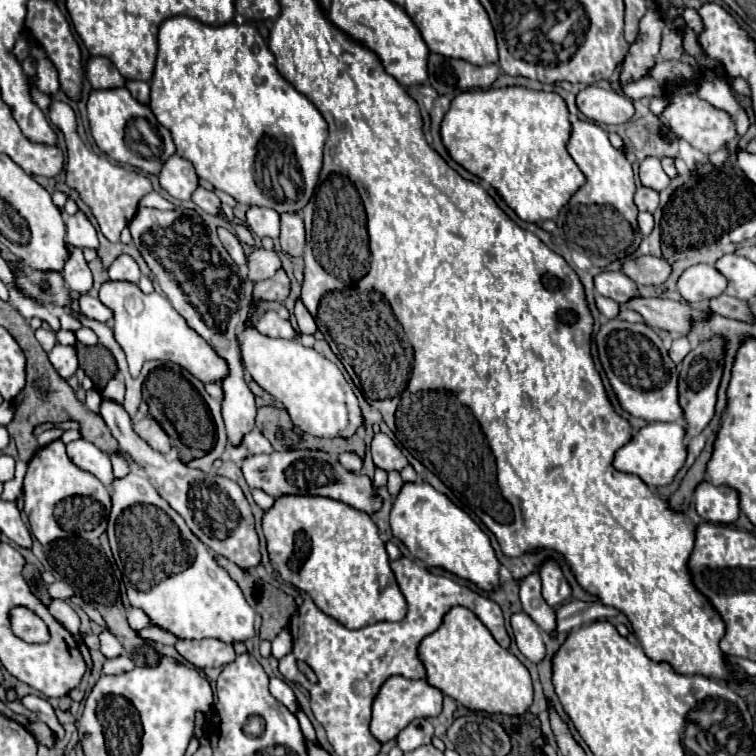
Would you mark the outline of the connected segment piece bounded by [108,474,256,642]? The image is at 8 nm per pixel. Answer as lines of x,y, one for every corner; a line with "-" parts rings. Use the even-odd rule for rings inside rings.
128,474
112,482
112,512
108,518
108,540
114,560
122,572
128,600
142,608
150,620
178,638
218,638
224,642
246,642
254,636
254,610
248,606
240,586
216,562
214,554
190,532
186,522
156,492
142,474

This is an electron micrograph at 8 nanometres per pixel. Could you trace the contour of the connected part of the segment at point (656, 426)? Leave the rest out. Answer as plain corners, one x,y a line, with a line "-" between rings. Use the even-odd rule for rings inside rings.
650,422
644,428
640,428
628,444
624,444
616,454
612,466
618,472
636,474
642,478
644,484
658,488
666,486
674,480
676,472
682,468
686,460
686,446
684,446
684,426
678,422

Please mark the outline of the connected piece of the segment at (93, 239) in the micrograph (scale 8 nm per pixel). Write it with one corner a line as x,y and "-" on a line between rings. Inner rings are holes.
78,212
74,216
64,214
64,222
66,222
66,240
68,240
68,244
78,246
78,248
90,248
90,250
98,248
96,230
86,220
86,216
82,212

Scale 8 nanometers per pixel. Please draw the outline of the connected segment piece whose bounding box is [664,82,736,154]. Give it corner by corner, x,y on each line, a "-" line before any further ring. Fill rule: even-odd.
678,82
678,84
680,86
668,86
668,90
666,90
672,96
672,104
664,110
664,118
670,122
672,134
688,140
694,148
702,150
704,154
720,150
720,148
724,148
726,142
736,138
736,130
734,130
734,122
732,122
730,114
700,100
696,96
696,84
692,84
692,82

